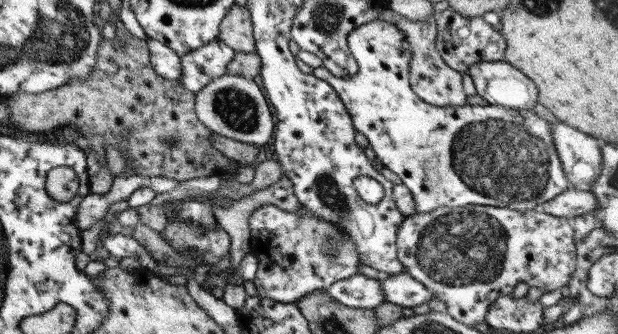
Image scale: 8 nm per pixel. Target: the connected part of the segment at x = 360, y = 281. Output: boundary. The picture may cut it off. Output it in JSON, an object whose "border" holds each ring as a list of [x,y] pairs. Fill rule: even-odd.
{"border":[[[358,273],[335,281],[324,291],[334,301],[352,308],[374,309],[384,302],[381,283]]]}

